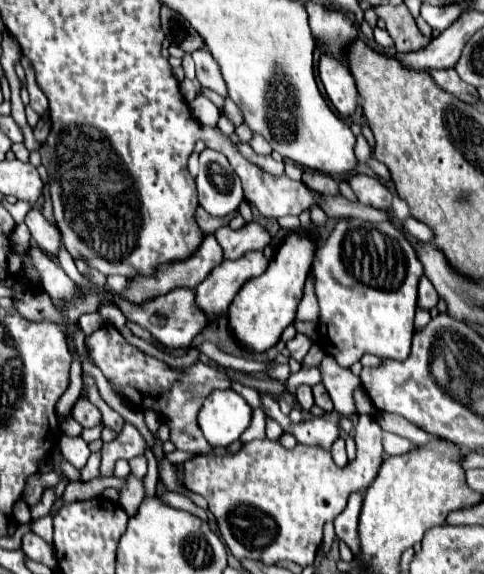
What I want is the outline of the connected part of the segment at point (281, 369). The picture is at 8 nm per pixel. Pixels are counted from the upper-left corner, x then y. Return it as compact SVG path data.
M269 363L269 369L265 371L271 379L277 379L277 381L287 381L287 377L291 375L289 371L289 365L281 365L281 363Z

